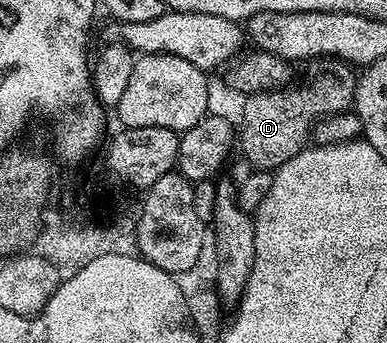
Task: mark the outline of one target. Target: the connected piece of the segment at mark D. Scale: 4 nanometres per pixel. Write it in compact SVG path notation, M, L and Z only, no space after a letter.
M319 59L309 62L302 85L273 89L266 93L251 93L240 118L236 145L246 156L251 170L276 171L301 149L307 148L308 134L319 117L345 113L353 106L354 89L358 86L355 70L345 61Z

